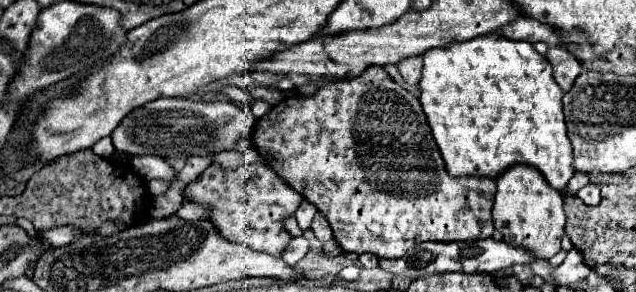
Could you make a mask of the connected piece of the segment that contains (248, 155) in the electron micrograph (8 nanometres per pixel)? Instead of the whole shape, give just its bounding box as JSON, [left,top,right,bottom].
[214,152,260,170]

